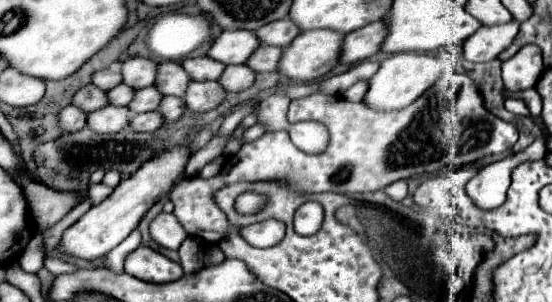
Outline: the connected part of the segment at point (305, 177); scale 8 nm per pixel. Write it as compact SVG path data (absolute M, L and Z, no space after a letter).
M456 74L452 82L438 80L426 96L392 112L374 110L364 102L348 102L342 96L312 94L290 104L288 122L302 120L316 120L328 126L330 144L324 154L306 154L294 148L286 130L266 132L258 140L244 144L236 156L228 156L220 174L212 178L184 178L174 186L170 200L174 200L174 216L184 230L206 244L220 242L230 232L230 224L216 206L214 192L234 182L288 180L298 192L376 192L414 174L470 166L486 156L504 154L518 140L516 126L494 116L484 106L484 96L468 74Z

